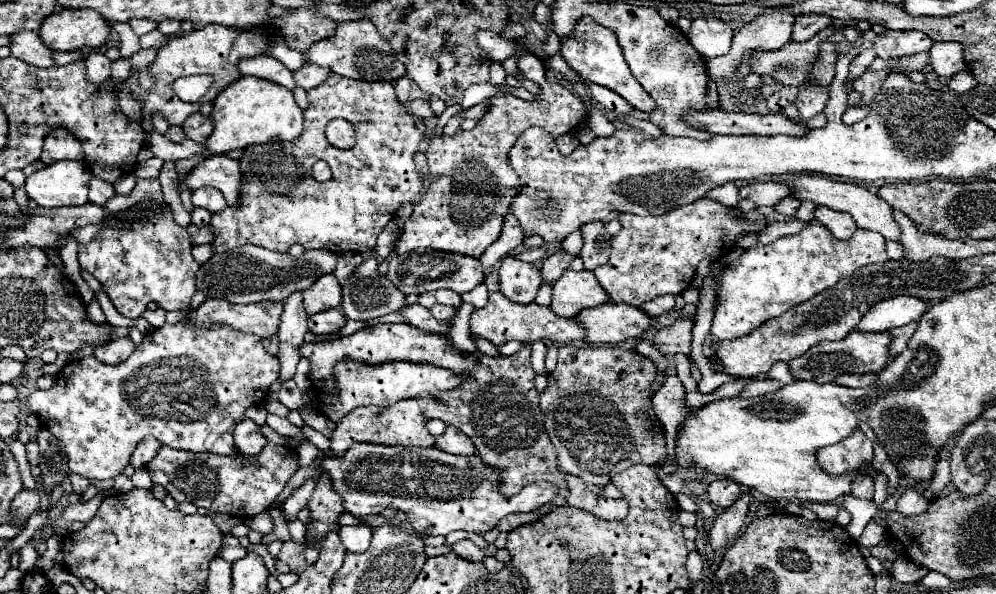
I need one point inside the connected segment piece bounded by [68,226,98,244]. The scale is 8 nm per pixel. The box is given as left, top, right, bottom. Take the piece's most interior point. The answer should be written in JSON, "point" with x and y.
{"point":[87,233]}

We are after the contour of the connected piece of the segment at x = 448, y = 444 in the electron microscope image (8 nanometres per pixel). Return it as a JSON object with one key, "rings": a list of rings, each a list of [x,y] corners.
{"rings":[[[448,426],[446,432],[436,438],[436,446],[440,450],[444,450],[444,452],[458,454],[458,456],[472,456],[472,454],[476,454],[476,448],[468,440],[468,436],[464,436],[460,430],[456,430],[452,426]]]}

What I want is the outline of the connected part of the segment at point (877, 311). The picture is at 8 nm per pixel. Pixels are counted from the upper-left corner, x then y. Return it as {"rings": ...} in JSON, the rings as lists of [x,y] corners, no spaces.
{"rings":[[[898,296],[892,300],[884,300],[872,306],[858,324],[860,332],[884,332],[896,326],[904,326],[920,320],[920,316],[928,310],[928,302],[914,300],[912,296]]]}

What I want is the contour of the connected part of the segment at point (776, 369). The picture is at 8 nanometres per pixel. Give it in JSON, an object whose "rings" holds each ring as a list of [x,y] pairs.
{"rings":[[[777,362],[774,364],[768,372],[768,377],[778,380],[783,385],[791,384],[796,381],[789,370],[788,363],[785,362]]]}

